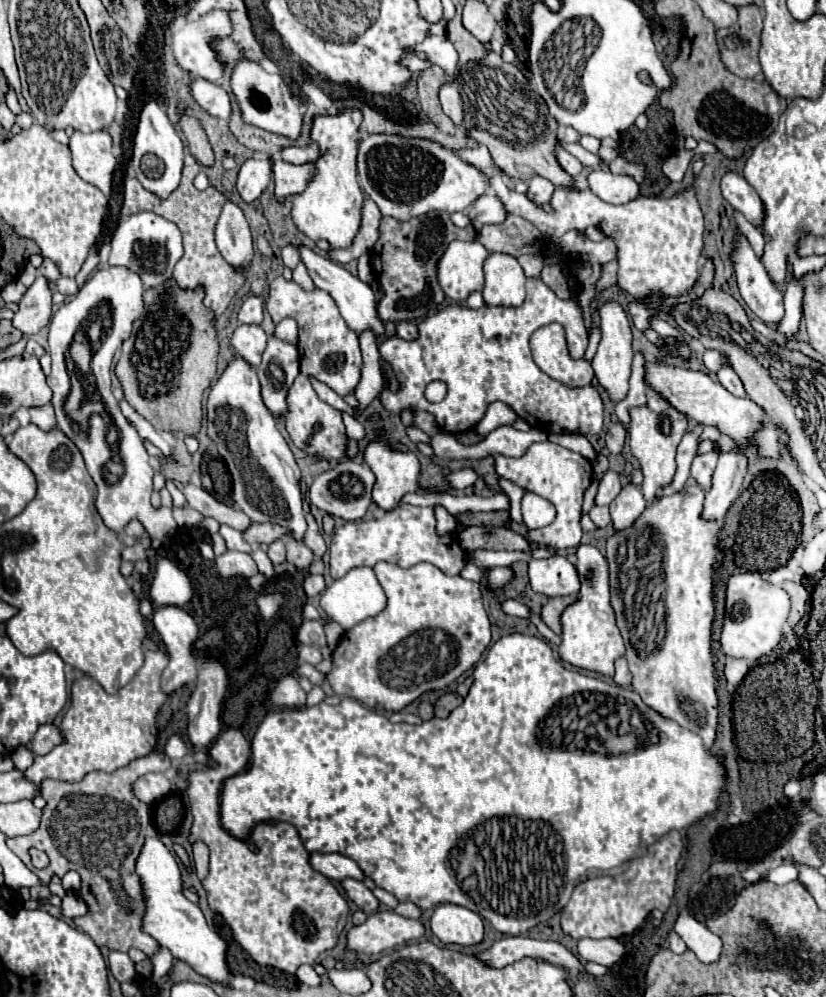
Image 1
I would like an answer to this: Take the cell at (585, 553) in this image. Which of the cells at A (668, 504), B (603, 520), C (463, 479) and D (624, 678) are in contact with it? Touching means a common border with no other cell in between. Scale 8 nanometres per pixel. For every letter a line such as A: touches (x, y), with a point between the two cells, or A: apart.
A: touches (612, 608)
B: apart
C: apart
D: touches (614, 665)

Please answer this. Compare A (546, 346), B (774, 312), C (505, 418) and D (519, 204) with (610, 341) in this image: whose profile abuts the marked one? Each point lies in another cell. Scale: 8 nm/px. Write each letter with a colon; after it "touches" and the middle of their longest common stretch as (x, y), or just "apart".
A: touches (593, 370)
B: apart
C: apart
D: touches (628, 316)

